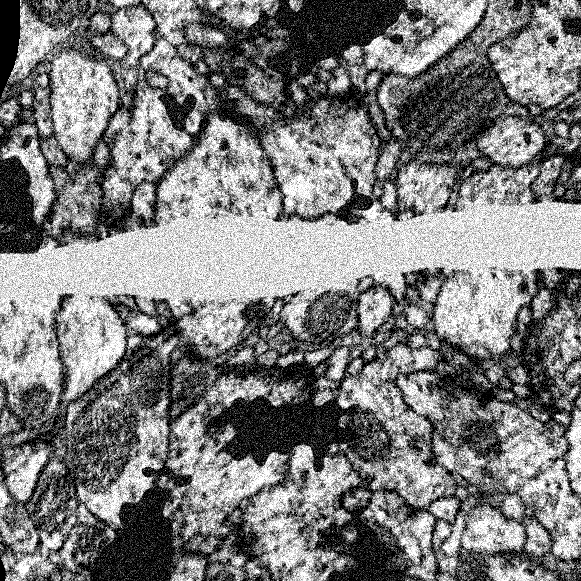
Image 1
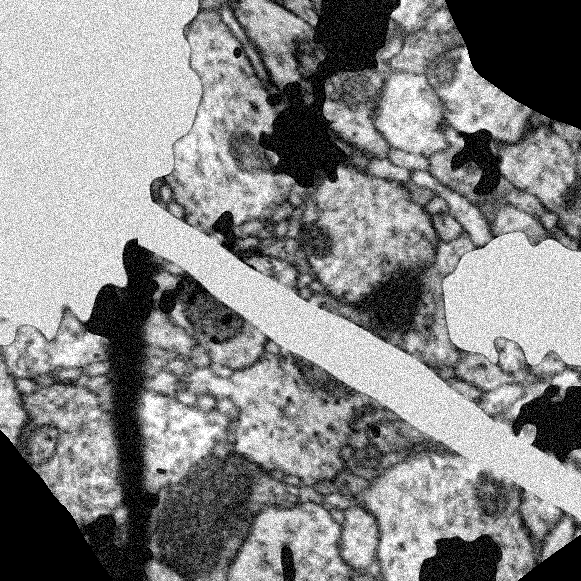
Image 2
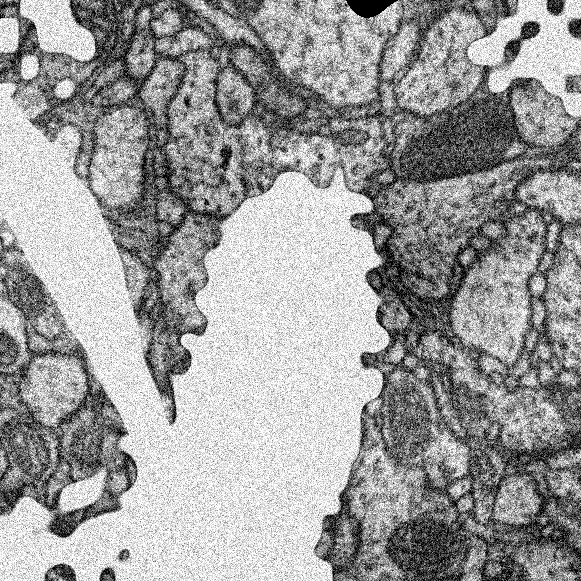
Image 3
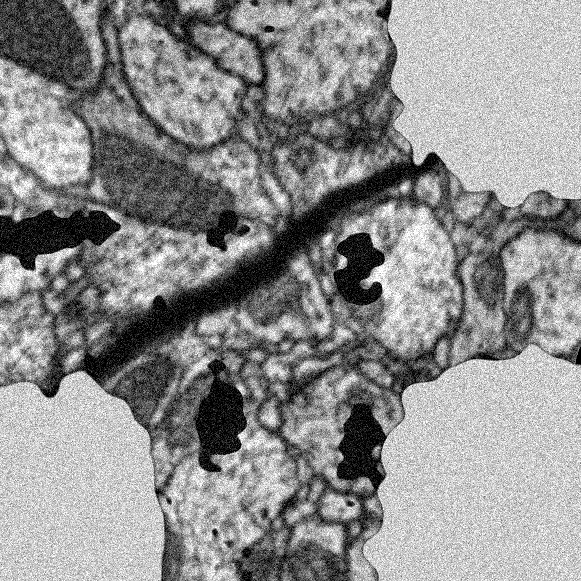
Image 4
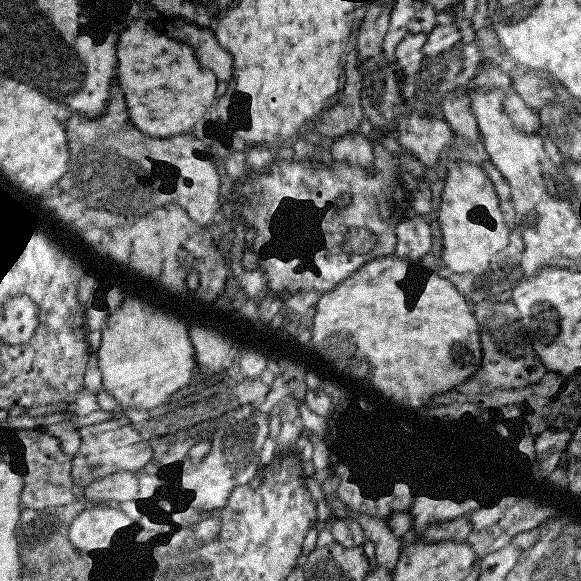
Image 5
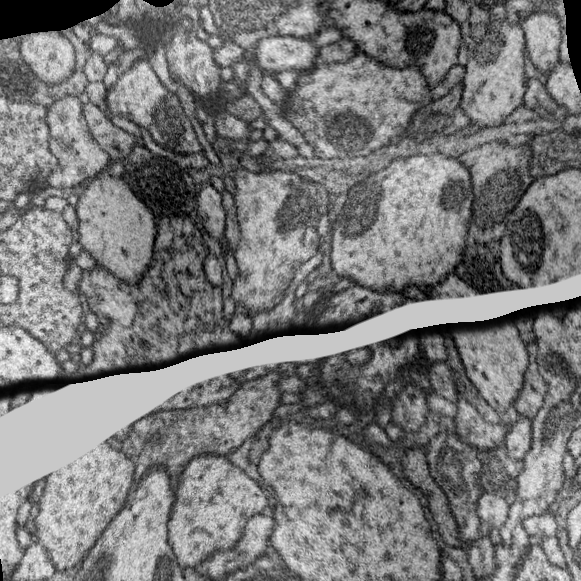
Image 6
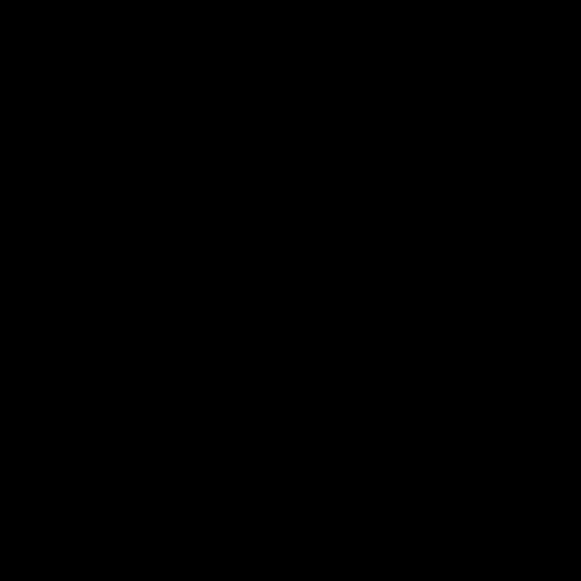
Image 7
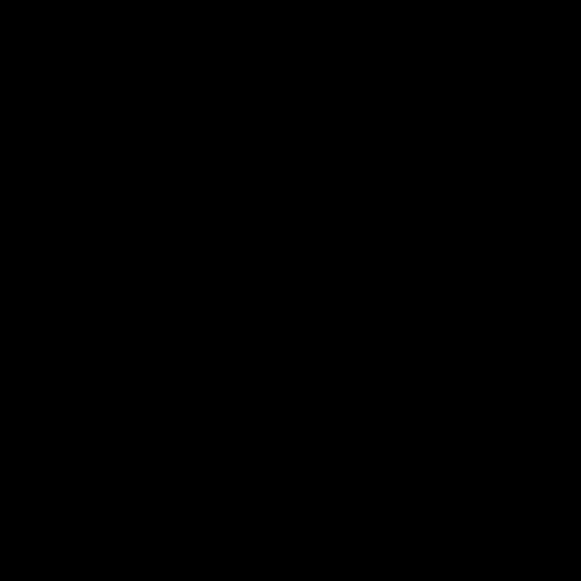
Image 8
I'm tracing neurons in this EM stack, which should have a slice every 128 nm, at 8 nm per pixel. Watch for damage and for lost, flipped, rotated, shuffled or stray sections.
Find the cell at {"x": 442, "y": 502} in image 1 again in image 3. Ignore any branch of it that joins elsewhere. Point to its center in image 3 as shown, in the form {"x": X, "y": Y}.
{"x": 460, "y": 489}

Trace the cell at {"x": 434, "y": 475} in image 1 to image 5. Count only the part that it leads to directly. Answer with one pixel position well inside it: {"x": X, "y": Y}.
{"x": 235, "y": 456}

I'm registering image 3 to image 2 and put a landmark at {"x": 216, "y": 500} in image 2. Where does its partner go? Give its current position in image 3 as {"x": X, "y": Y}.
{"x": 441, "y": 145}

